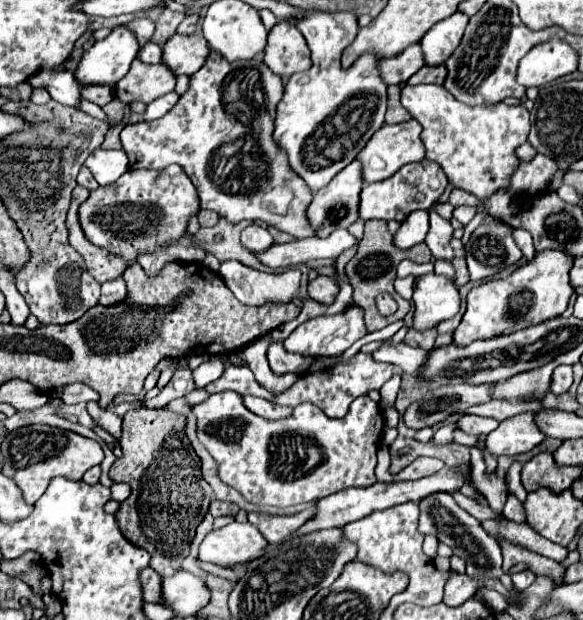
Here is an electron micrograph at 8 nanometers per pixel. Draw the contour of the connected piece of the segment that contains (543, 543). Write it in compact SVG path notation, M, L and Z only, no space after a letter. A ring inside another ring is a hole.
M483 520L481 526L485 528L487 534L491 534L493 538L501 536L507 538L513 544L521 544L523 548L529 548L541 556L547 556L555 562L563 562L567 556L567 548L549 542L547 538L539 536L529 524L515 524L509 520Z

